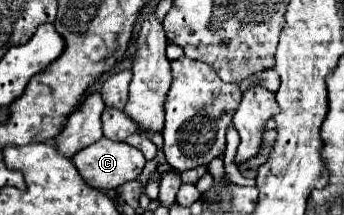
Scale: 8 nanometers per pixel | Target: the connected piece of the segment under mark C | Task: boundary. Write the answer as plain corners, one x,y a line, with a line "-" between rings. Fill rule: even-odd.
102,137
94,145
78,151
72,157
72,163
76,165
76,169
82,175
86,185
90,185
94,189
108,191
108,189
118,189
120,185
138,179
142,169
144,169
144,165
146,165
146,159
144,159
144,155
138,149
130,147
128,143
118,143
118,141
110,141
110,139

